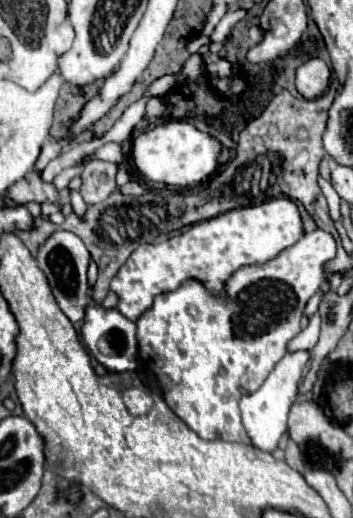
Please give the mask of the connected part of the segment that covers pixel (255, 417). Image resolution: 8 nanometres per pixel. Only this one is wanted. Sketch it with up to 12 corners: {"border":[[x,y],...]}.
{"border":[[287,351],[255,393],[241,397],[243,427],[273,451],[287,431],[309,351]]}

